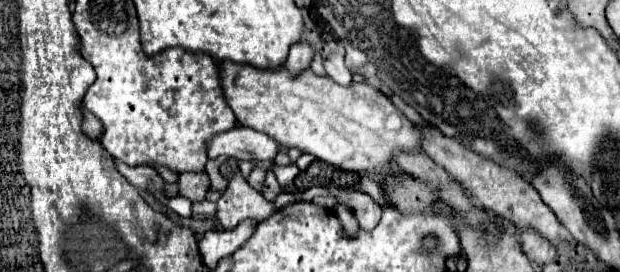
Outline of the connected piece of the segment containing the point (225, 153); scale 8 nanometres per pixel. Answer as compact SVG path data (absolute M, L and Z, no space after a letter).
M236 125L230 131L224 131L220 135L214 135L208 143L208 157L210 159L244 159L244 161L258 161L268 163L274 161L278 153L276 141L272 141L264 133L256 133L254 129Z

